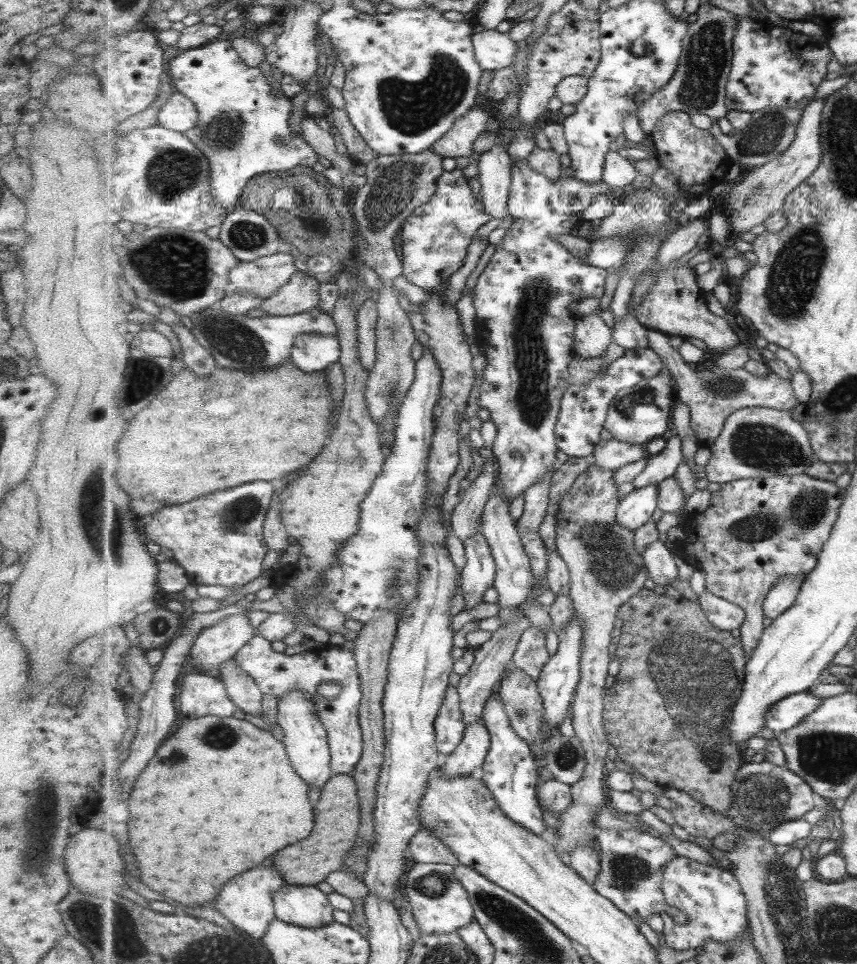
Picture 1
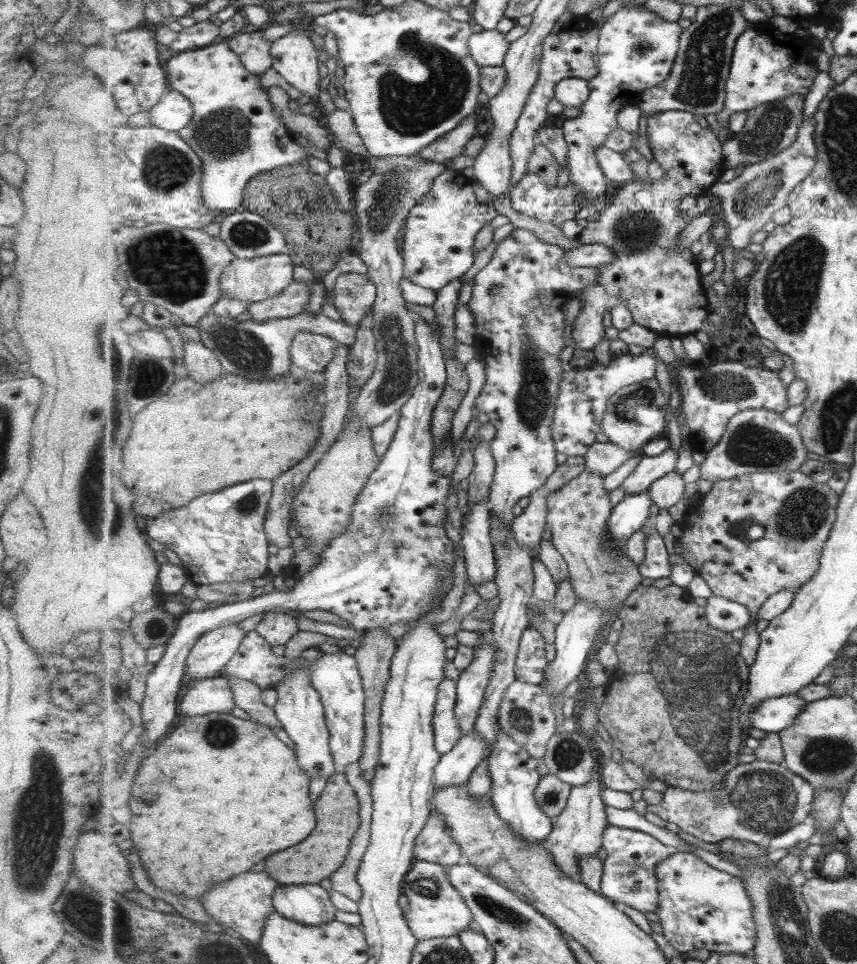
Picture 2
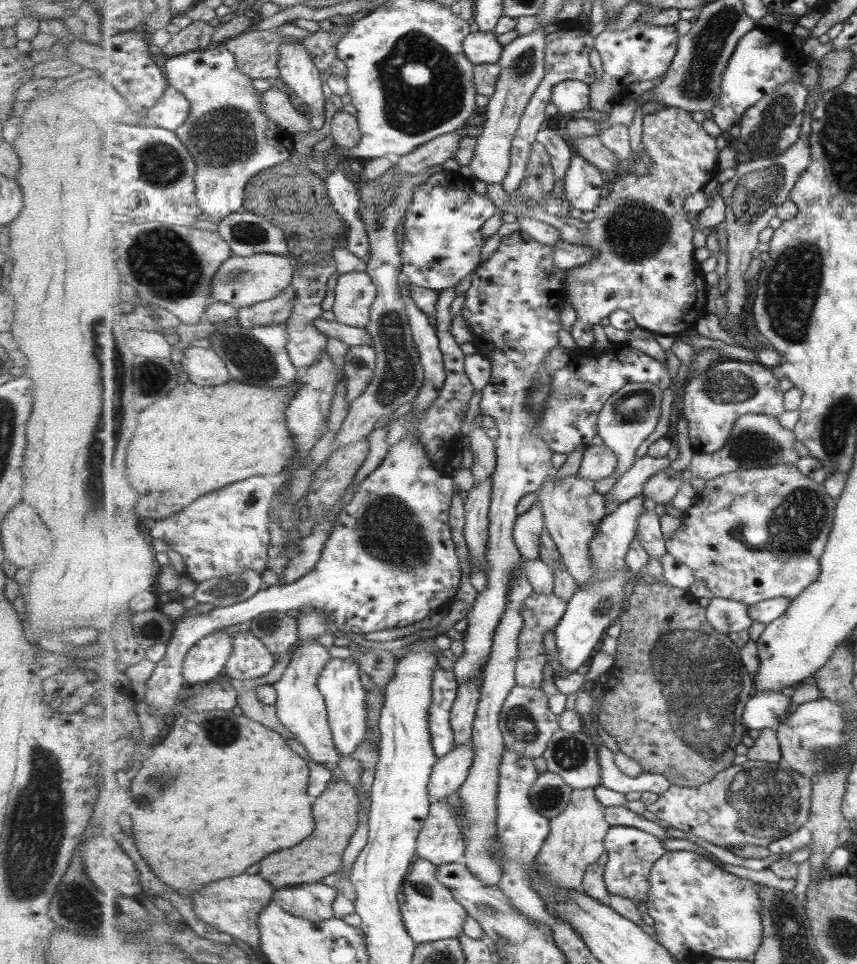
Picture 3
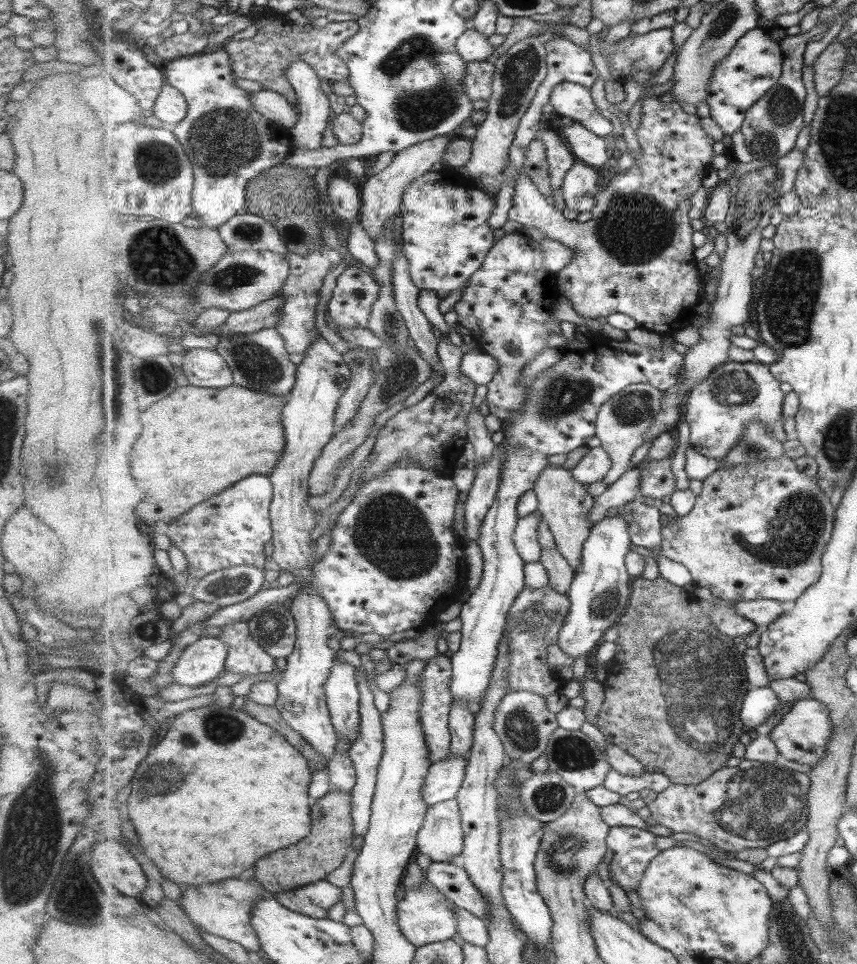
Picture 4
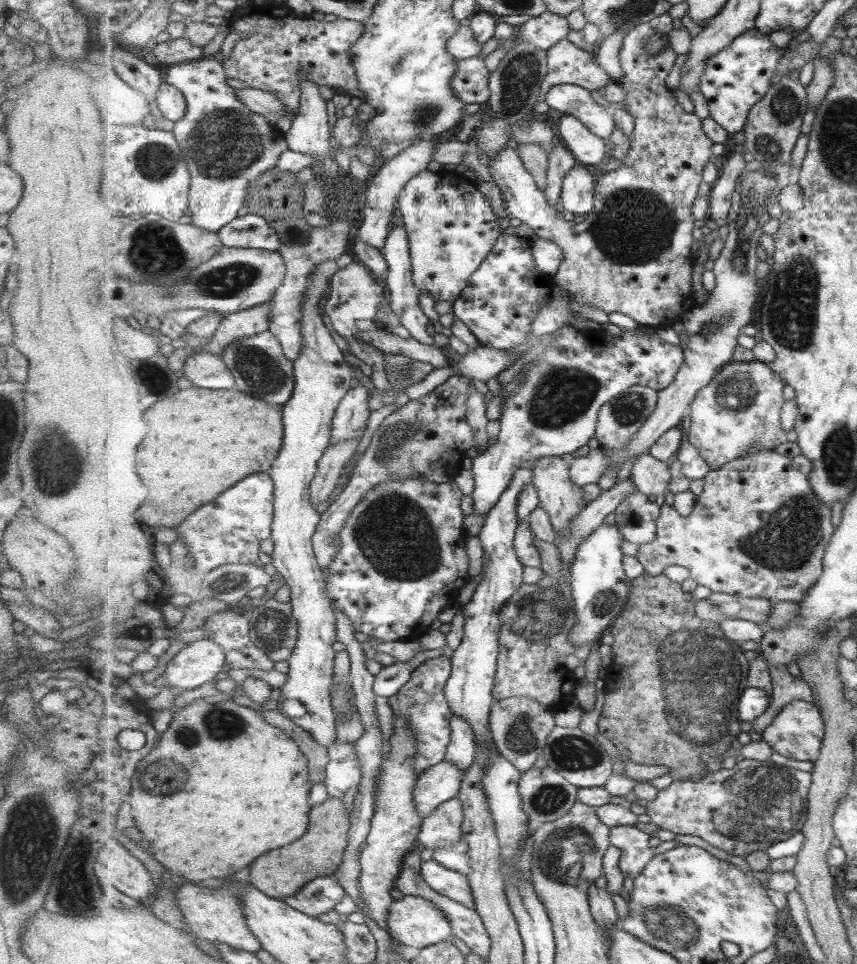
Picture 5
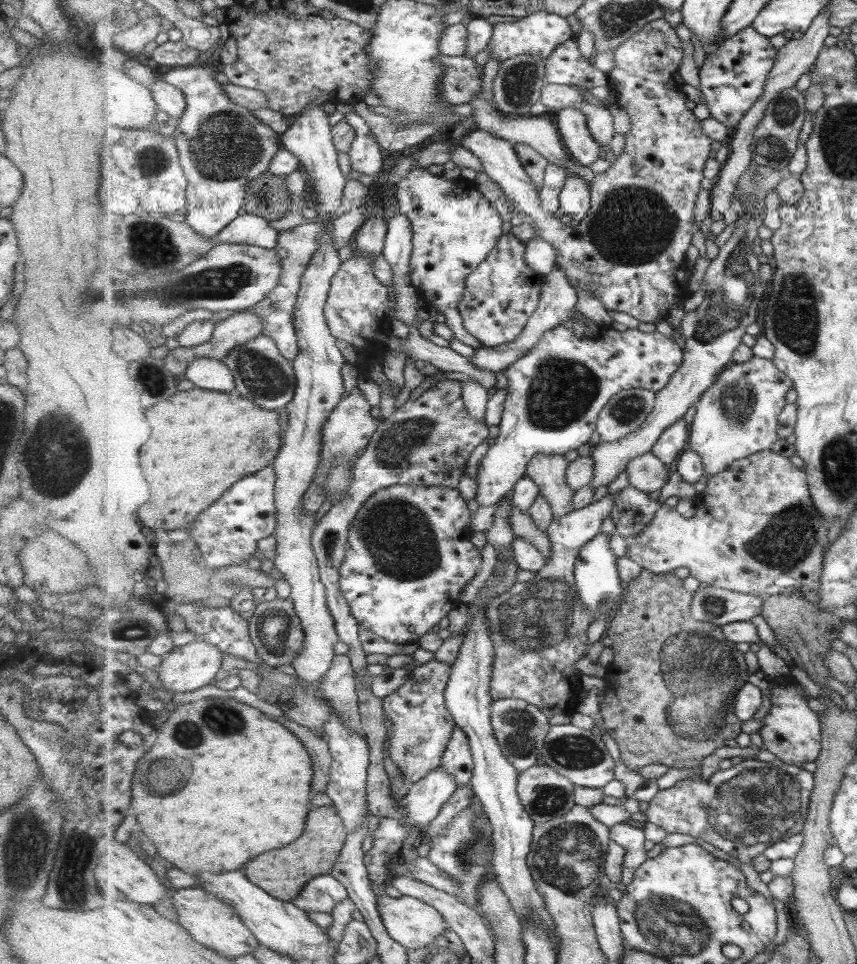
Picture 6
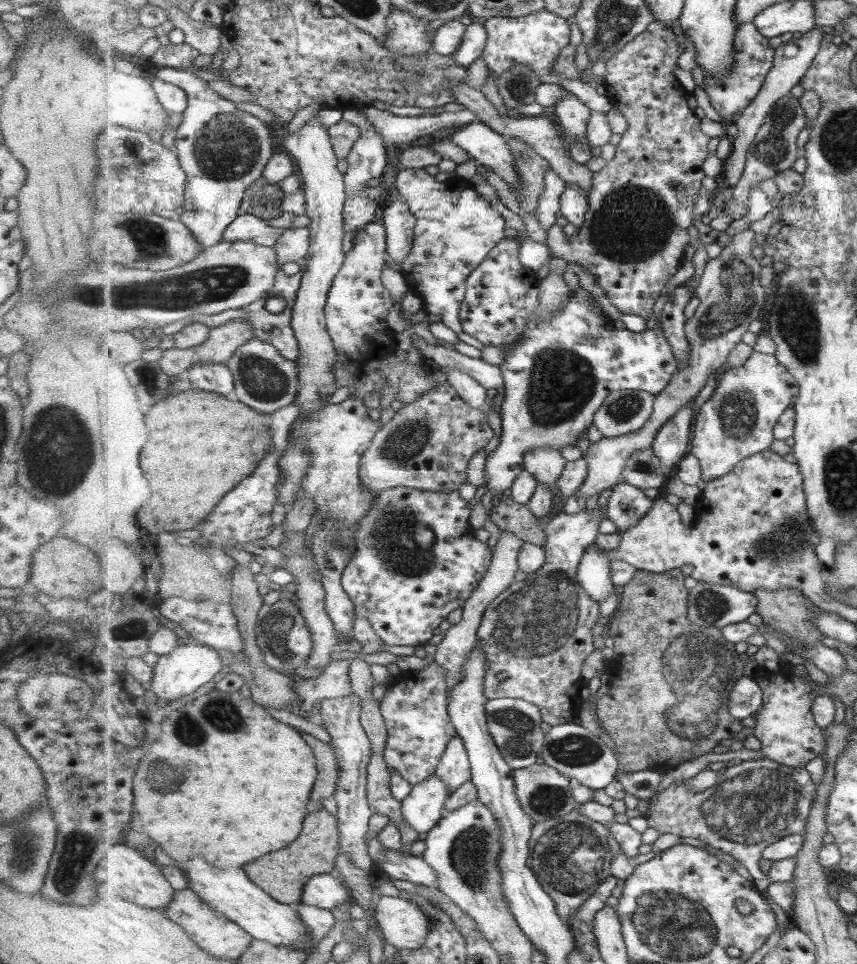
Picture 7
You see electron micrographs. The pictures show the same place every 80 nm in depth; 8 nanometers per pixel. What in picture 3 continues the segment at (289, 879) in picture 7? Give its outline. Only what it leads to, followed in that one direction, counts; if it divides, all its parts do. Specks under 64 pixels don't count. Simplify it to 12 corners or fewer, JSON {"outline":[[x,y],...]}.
{"outline":[[338,769],[303,844],[261,862],[277,891],[340,872],[361,798]]}

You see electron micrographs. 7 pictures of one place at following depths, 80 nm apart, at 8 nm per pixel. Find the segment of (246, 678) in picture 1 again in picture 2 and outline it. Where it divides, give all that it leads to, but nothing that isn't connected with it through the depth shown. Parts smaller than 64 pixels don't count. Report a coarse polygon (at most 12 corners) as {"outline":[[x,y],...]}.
{"outline":[[226,676],[237,707],[267,727],[282,728],[276,710],[262,701],[262,689]]}

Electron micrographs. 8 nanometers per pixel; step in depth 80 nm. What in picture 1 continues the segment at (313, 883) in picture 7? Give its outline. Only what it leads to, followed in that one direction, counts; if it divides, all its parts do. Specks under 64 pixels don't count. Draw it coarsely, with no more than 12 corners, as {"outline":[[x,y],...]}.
{"outline":[[286,884],[274,897],[276,918],[303,928],[334,922],[330,896]]}

